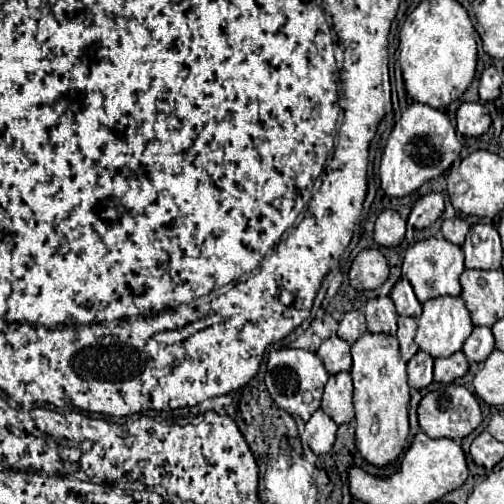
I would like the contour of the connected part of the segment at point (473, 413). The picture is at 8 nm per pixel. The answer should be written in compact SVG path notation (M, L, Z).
M444 385L436 391L430 391L418 405L418 423L422 431L432 437L432 439L462 439L470 435L480 423L482 423L482 411L476 395L472 395L466 387L462 385Z

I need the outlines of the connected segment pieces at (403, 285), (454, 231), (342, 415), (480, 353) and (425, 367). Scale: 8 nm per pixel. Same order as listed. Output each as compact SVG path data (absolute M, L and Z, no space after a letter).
M400 279L392 293L390 293L394 305L396 305L396 311L398 315L410 315L410 317L420 317L422 313L422 305L420 301L416 299L414 291L412 291L412 285L408 283L408 279Z
M452 217L452 219L446 219L442 223L442 235L450 243L456 243L456 245L462 245L464 243L464 237L466 237L468 229L470 229L470 225L462 217Z
M336 373L328 377L322 395L322 411L328 413L336 425L344 425L354 419L350 373Z
M474 327L472 335L464 341L462 353L472 363L482 363L494 351L494 335L490 327Z
M418 351L408 361L408 385L414 389L422 389L430 385L432 383L432 363L434 359L428 353Z

